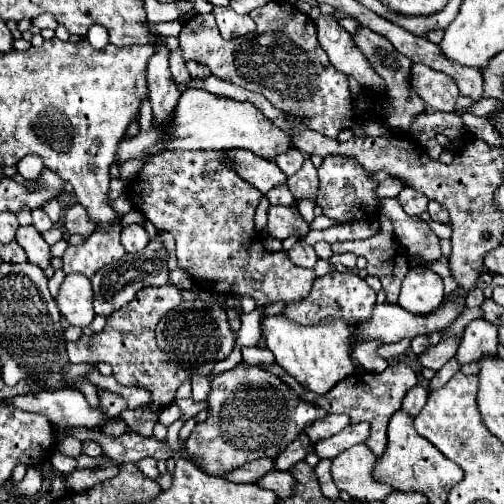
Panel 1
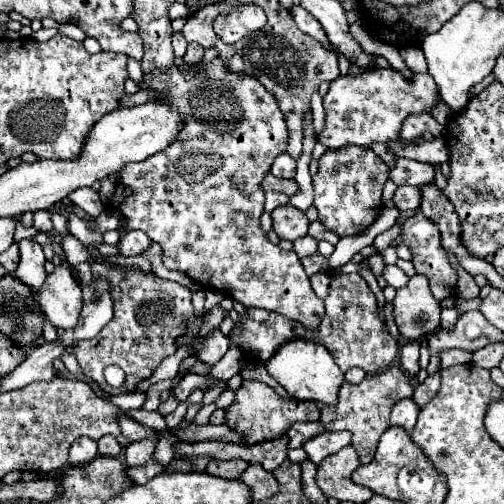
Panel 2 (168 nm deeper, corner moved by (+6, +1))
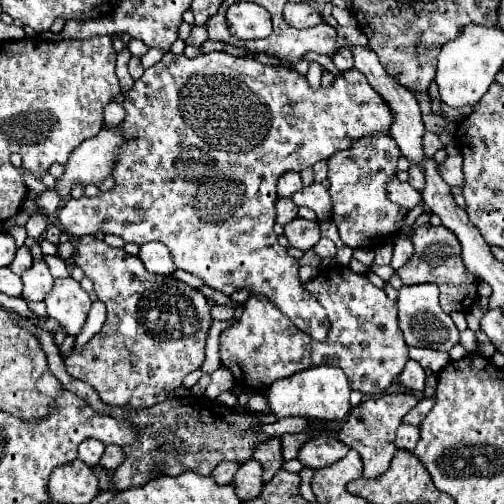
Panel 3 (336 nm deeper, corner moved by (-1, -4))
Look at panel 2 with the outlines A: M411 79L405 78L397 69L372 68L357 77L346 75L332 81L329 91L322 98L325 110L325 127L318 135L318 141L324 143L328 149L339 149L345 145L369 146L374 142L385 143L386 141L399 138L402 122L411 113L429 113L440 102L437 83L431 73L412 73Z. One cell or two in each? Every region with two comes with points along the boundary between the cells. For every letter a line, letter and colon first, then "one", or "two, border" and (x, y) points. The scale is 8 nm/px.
A: one

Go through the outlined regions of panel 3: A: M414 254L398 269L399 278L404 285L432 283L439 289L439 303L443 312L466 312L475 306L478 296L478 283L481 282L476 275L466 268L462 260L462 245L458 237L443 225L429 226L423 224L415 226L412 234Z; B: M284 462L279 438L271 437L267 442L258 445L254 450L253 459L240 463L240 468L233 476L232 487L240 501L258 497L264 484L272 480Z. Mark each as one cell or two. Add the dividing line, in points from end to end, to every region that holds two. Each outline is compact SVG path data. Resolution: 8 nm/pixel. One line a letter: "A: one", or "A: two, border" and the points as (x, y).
A: one
B: two, border (253, 459), (261, 466), (261, 480), (263, 484)

